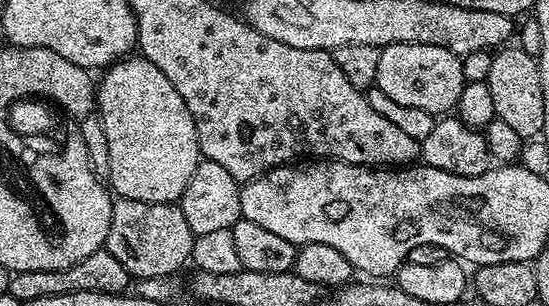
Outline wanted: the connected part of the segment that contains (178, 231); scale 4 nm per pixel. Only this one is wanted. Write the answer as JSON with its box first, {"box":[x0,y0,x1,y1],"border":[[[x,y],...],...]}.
{"box":[104,197,193,278],"border":[[[126,197],[114,200],[111,227],[104,243],[123,267],[127,267],[130,278],[172,278],[193,255],[193,232],[187,227],[180,204],[143,203],[139,199]]]}

